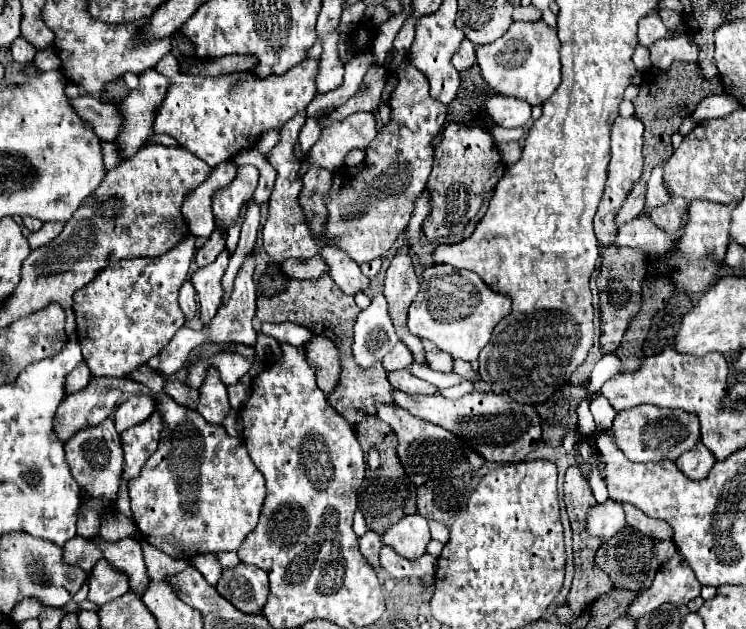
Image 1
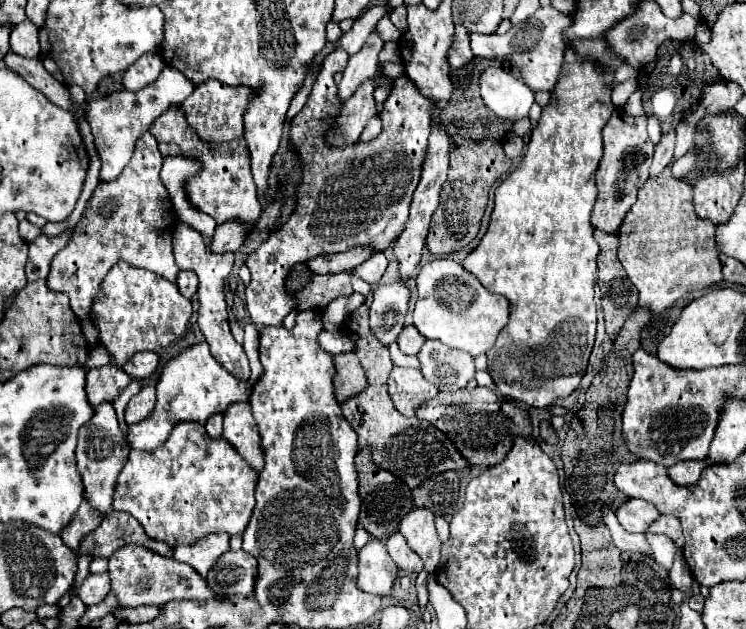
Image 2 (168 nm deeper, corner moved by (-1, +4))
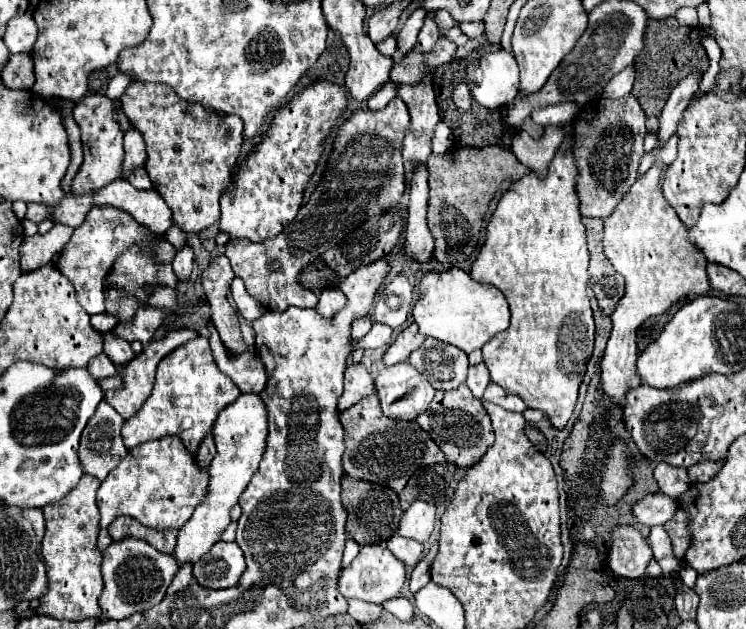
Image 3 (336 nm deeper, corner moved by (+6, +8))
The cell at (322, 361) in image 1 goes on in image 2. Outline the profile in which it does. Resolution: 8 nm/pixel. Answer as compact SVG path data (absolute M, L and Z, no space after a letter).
M355 353L349 355L335 355L337 363L337 375L335 375L335 397L339 403L349 401L351 397L357 397L365 387L365 371L357 359Z

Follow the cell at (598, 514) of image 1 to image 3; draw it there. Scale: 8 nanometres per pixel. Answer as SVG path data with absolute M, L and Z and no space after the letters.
M654 493L654 495L646 495L638 503L634 503L632 515L638 523L654 527L654 525L664 525L666 521L670 521L674 517L676 509L678 509L678 505L672 497Z

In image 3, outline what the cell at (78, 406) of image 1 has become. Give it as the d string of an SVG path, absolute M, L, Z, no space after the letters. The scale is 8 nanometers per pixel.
M98 355L98 357L94 357L90 363L88 363L88 373L92 375L92 379L96 379L96 381L102 381L102 379L106 379L106 377L114 377L116 375L116 367L114 367L114 363L106 357L106 355Z

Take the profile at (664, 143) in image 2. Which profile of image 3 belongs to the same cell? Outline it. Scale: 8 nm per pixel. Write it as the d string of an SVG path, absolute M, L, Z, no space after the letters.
M690 73L686 79L682 79L670 93L662 115L660 115L660 127L658 127L658 141L666 143L670 139L670 135L676 131L684 109L688 107L688 101L692 99L694 91L698 89L700 83L700 73Z

